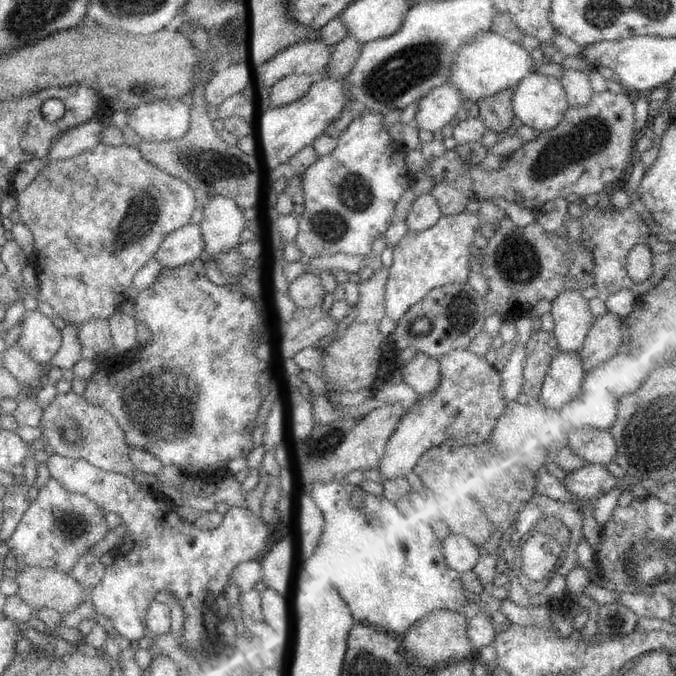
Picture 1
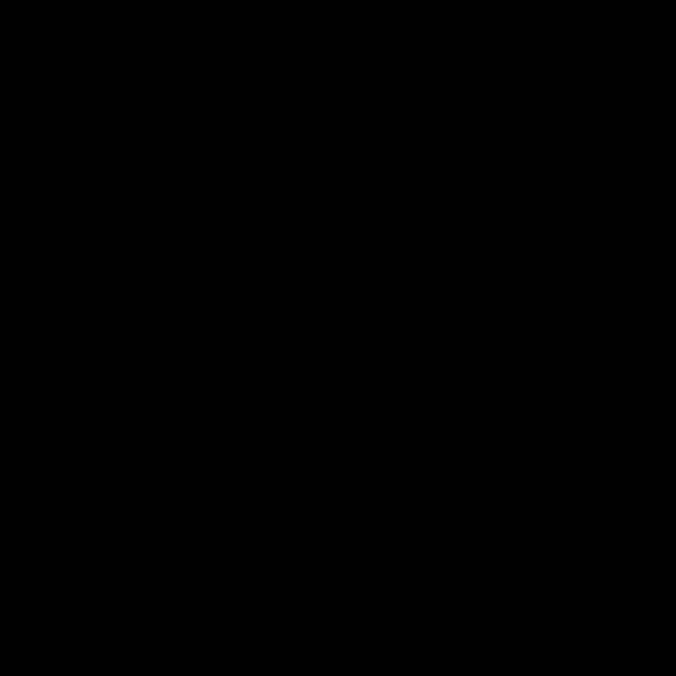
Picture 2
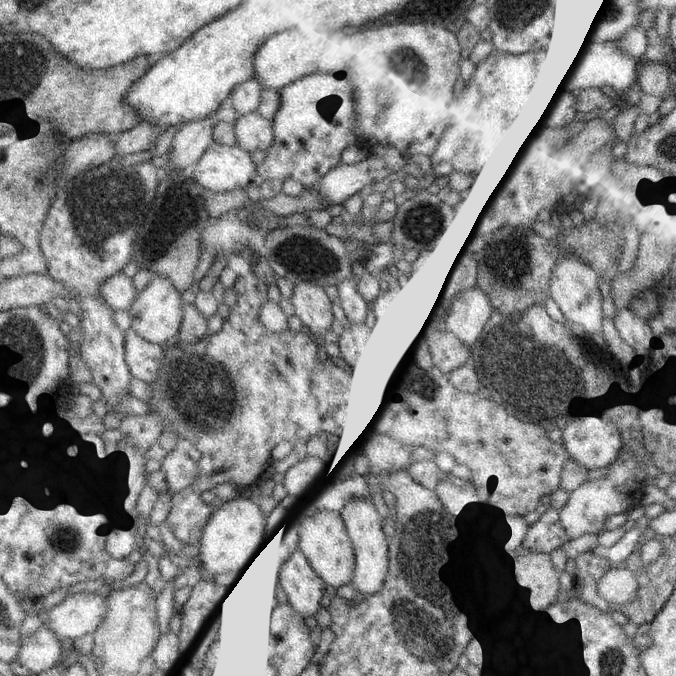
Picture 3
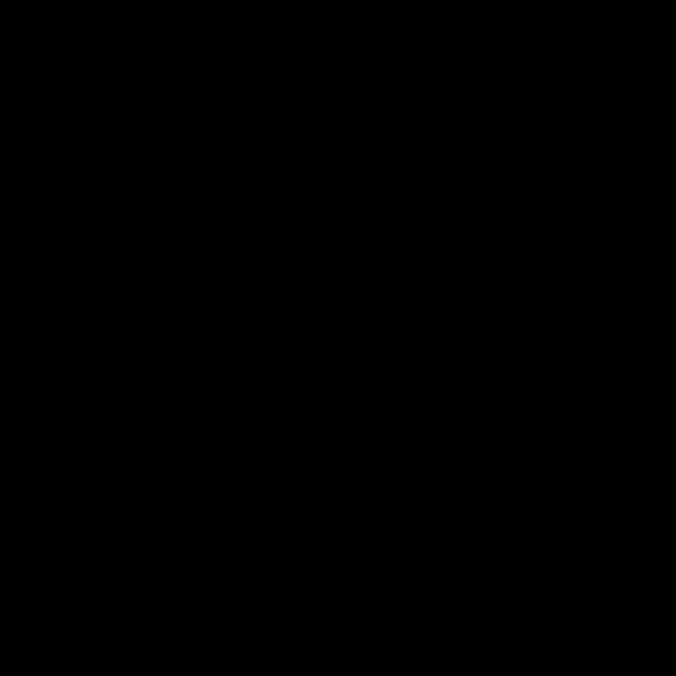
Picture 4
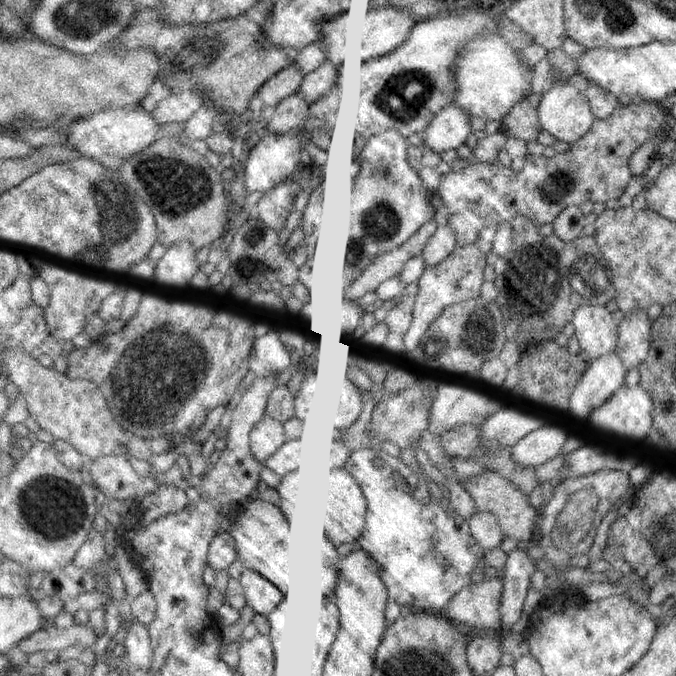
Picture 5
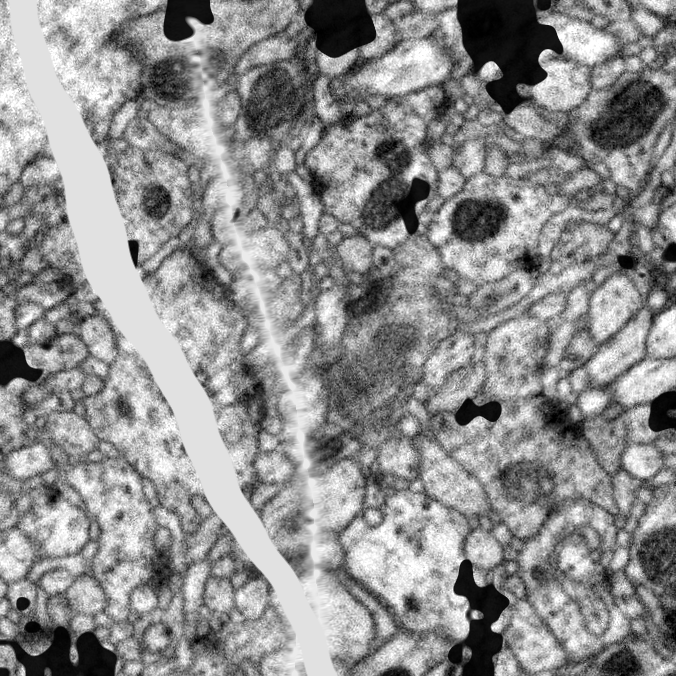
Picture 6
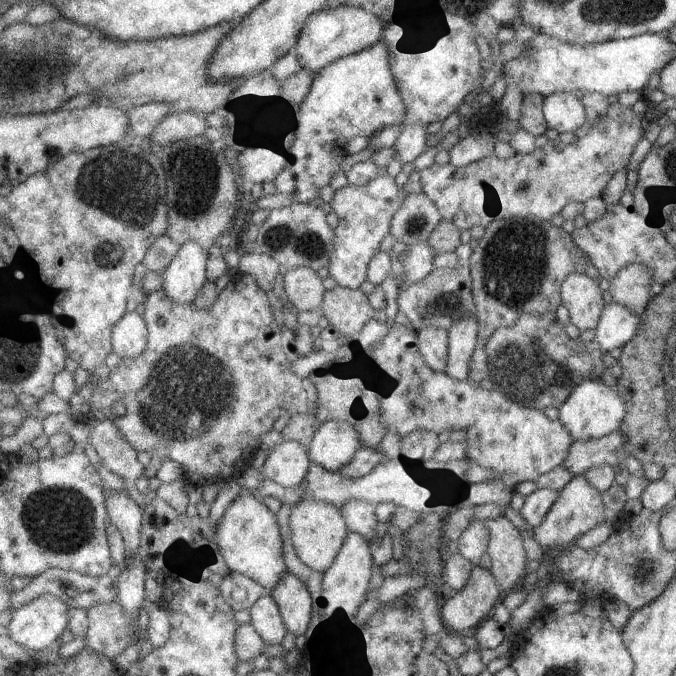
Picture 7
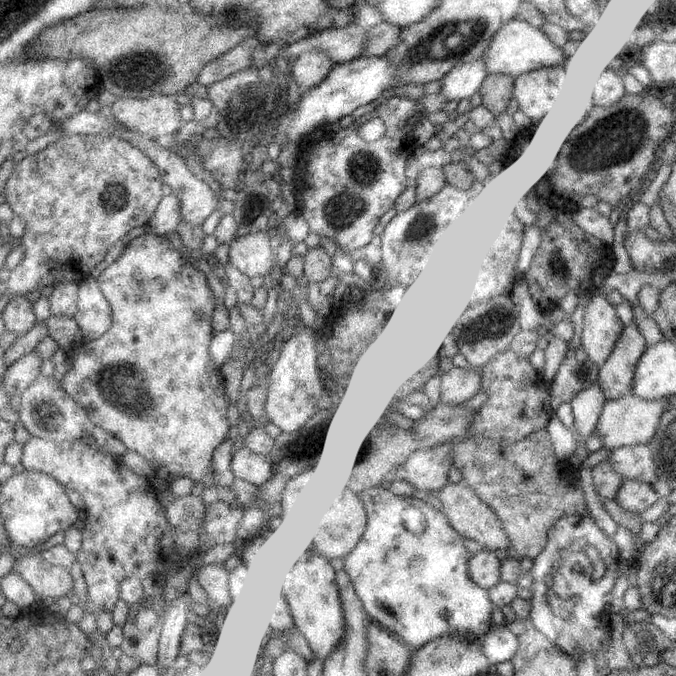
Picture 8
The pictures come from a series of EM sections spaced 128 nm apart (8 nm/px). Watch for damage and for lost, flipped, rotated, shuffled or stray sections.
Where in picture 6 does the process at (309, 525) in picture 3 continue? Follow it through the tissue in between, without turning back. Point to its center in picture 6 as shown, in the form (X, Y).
(339, 497)

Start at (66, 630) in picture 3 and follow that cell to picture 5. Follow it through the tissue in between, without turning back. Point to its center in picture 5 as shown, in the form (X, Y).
(0, 624)

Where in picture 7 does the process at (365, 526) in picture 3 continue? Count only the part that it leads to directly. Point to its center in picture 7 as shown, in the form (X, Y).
(346, 585)

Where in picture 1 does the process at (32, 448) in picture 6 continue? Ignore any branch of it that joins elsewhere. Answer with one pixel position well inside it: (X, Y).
(5, 452)

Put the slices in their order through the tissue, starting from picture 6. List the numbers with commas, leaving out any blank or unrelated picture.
6, 8, 1, 5, 7, 3

